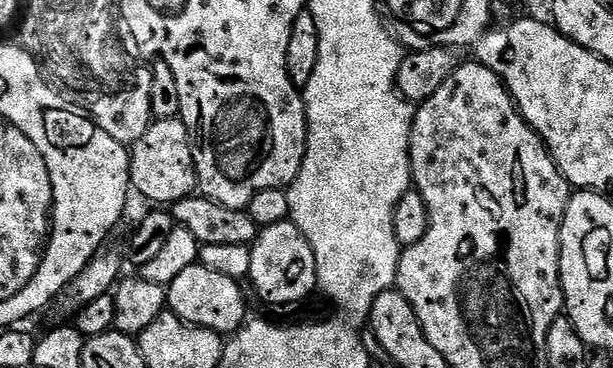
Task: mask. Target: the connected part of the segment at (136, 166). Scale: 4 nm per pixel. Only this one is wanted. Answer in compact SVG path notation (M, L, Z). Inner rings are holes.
M180 117L159 119L143 133L138 143L132 144L129 156L129 181L137 191L153 205L172 205L190 198L198 190L197 170L193 160L193 146L187 133L187 125Z

